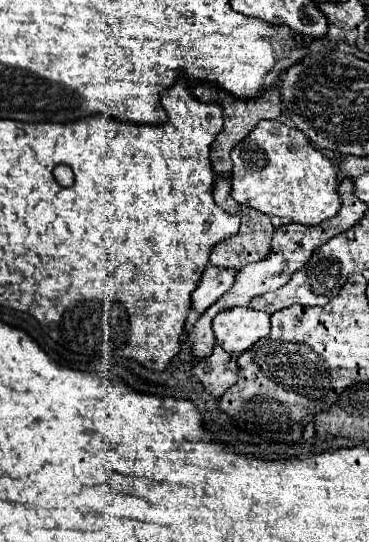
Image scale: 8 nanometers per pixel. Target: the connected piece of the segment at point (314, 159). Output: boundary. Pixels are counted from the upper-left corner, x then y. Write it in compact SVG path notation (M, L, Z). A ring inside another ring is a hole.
M259 121L257 127L235 145L231 159L231 195L241 205L301 225L319 225L339 211L341 199L337 193L333 161L315 149L295 127L281 121Z

